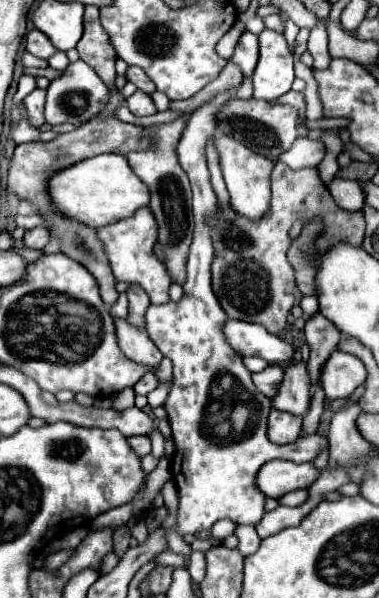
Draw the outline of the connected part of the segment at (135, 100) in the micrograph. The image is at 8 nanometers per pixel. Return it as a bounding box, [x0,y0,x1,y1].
[127,89,157,117]

